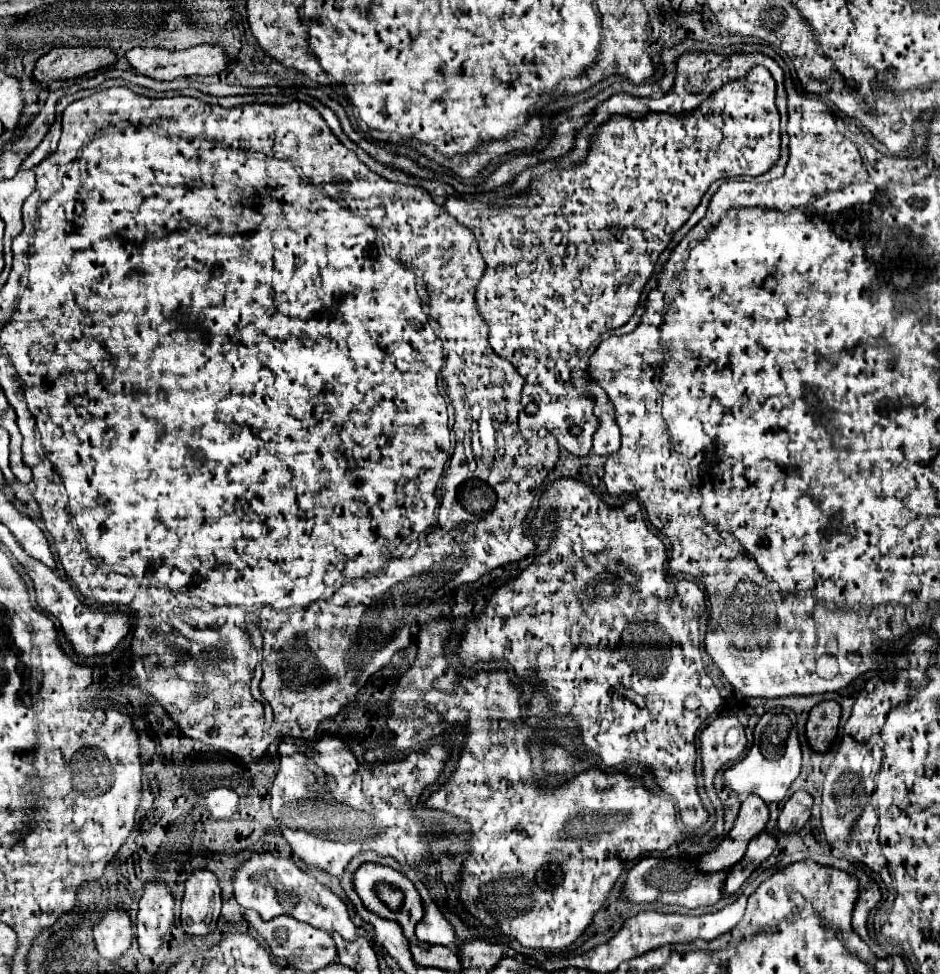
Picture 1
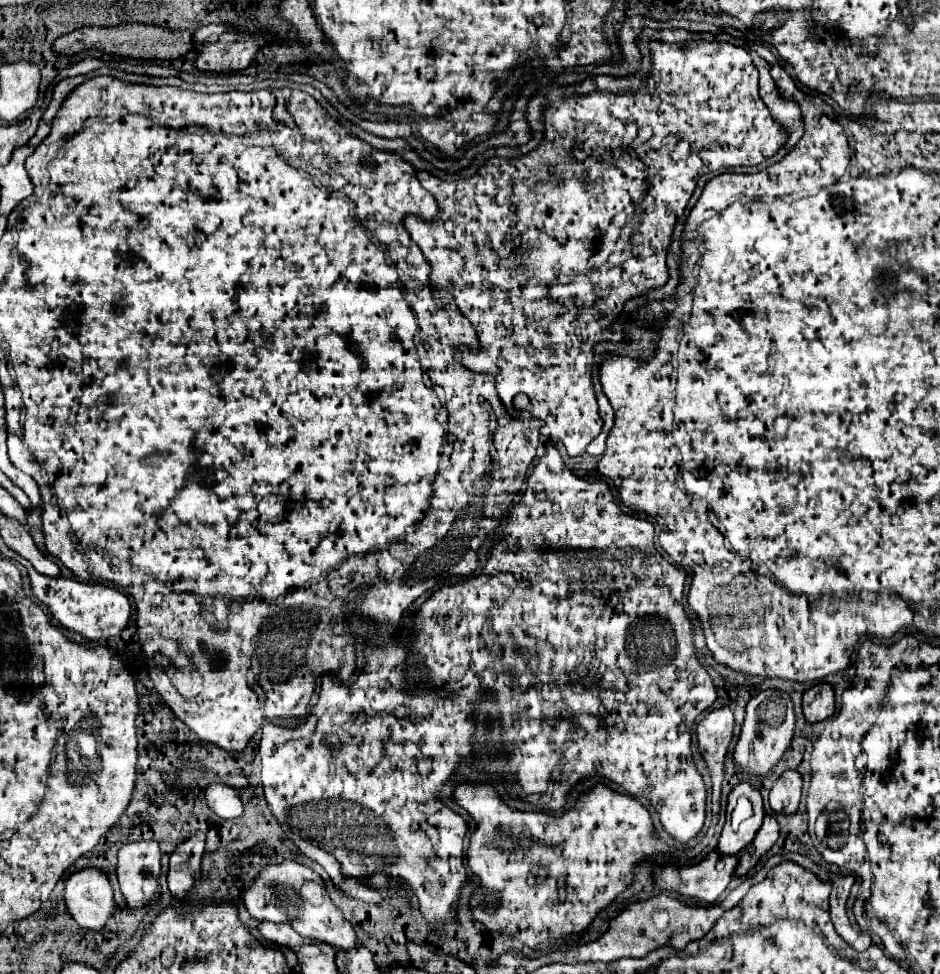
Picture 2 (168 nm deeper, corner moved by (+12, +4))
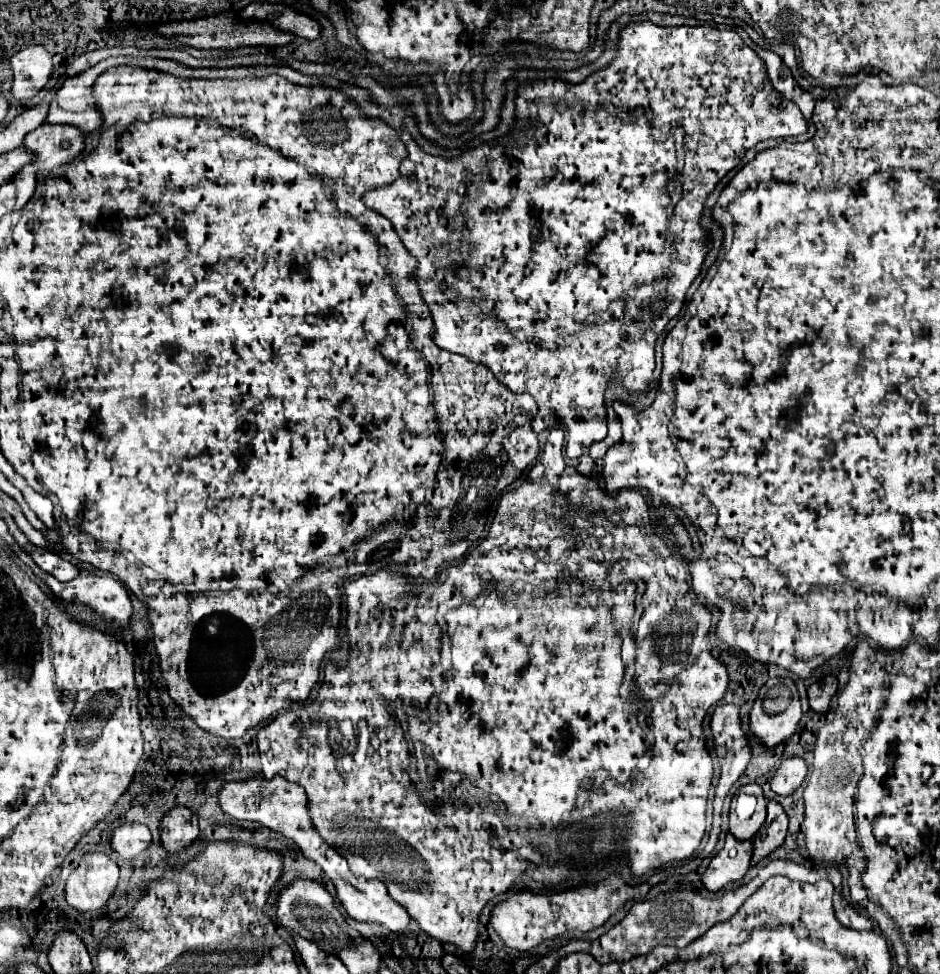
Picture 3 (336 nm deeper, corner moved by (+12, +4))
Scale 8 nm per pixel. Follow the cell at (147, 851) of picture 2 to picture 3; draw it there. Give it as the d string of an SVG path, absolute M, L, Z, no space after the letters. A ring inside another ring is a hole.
M123 824L113 832L111 846L123 860L133 860L151 844L151 832L143 824Z

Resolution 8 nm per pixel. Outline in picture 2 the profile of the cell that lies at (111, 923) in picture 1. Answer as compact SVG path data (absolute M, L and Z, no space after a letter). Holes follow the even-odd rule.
M83 868L65 880L65 904L83 928L101 928L115 910L113 888L107 872Z

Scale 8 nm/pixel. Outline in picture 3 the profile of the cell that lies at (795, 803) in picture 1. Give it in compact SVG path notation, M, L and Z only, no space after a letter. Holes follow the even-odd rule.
M801 758L785 760L771 780L771 790L779 796L789 796L801 786L805 774L807 774L807 764Z

